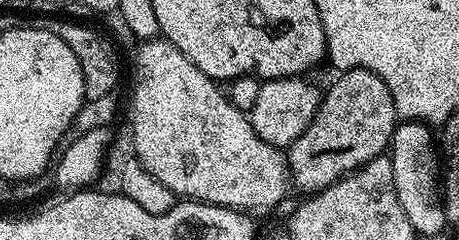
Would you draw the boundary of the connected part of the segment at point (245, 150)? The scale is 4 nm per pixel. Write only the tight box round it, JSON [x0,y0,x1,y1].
[131,36,289,212]

